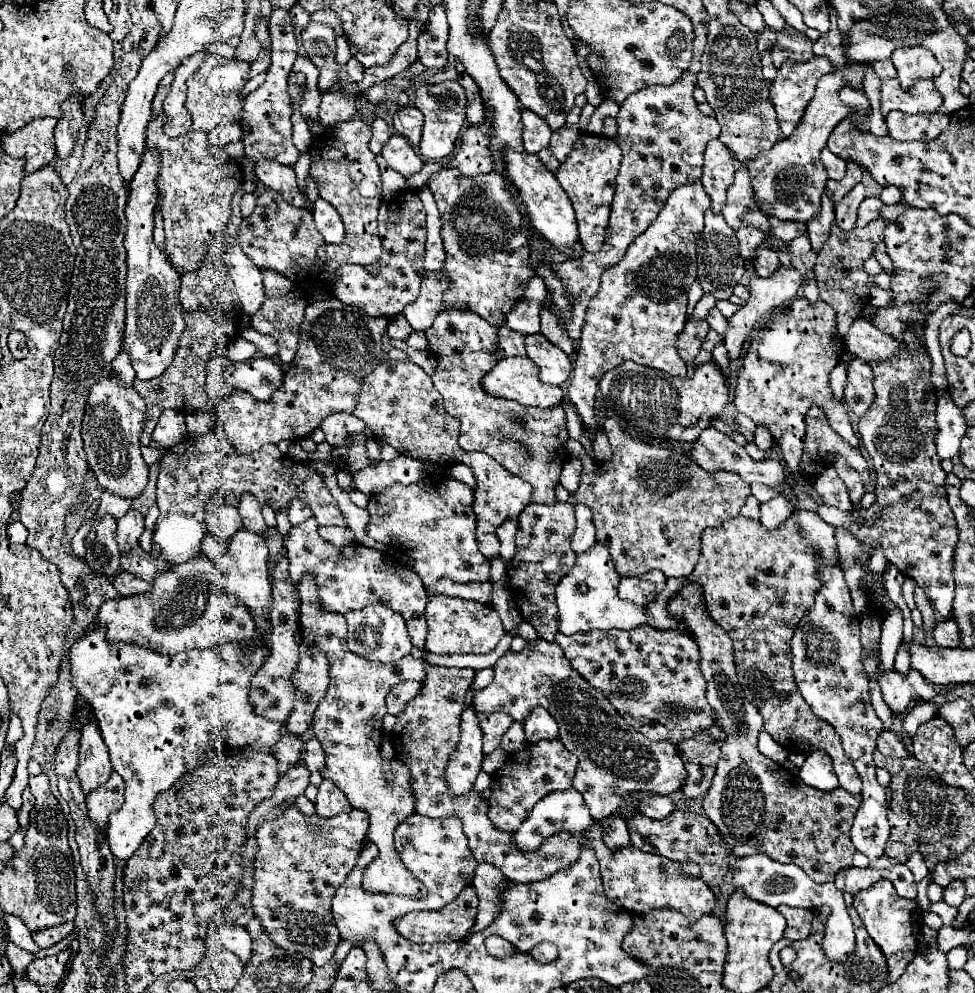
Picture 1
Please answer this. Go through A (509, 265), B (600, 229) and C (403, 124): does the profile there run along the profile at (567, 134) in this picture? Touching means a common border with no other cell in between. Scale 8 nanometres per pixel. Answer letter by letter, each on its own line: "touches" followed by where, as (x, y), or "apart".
A: apart
B: touches (572, 149)
C: apart

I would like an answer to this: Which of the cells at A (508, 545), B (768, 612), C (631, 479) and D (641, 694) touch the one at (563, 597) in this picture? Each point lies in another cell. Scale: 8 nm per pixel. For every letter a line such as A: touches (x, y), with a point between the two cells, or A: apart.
A: apart
B: touches (645, 615)
C: touches (610, 557)
D: touches (600, 629)

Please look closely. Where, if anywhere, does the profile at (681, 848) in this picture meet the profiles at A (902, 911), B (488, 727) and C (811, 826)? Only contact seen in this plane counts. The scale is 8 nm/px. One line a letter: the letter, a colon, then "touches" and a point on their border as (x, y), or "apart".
A: apart
B: apart
C: touches (720, 835)

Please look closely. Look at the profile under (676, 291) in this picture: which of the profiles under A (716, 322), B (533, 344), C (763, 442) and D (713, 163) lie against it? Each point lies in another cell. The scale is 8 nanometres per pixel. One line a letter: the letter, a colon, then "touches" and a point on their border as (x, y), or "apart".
A: apart
B: touches (572, 369)
C: apart
D: touches (702, 185)

